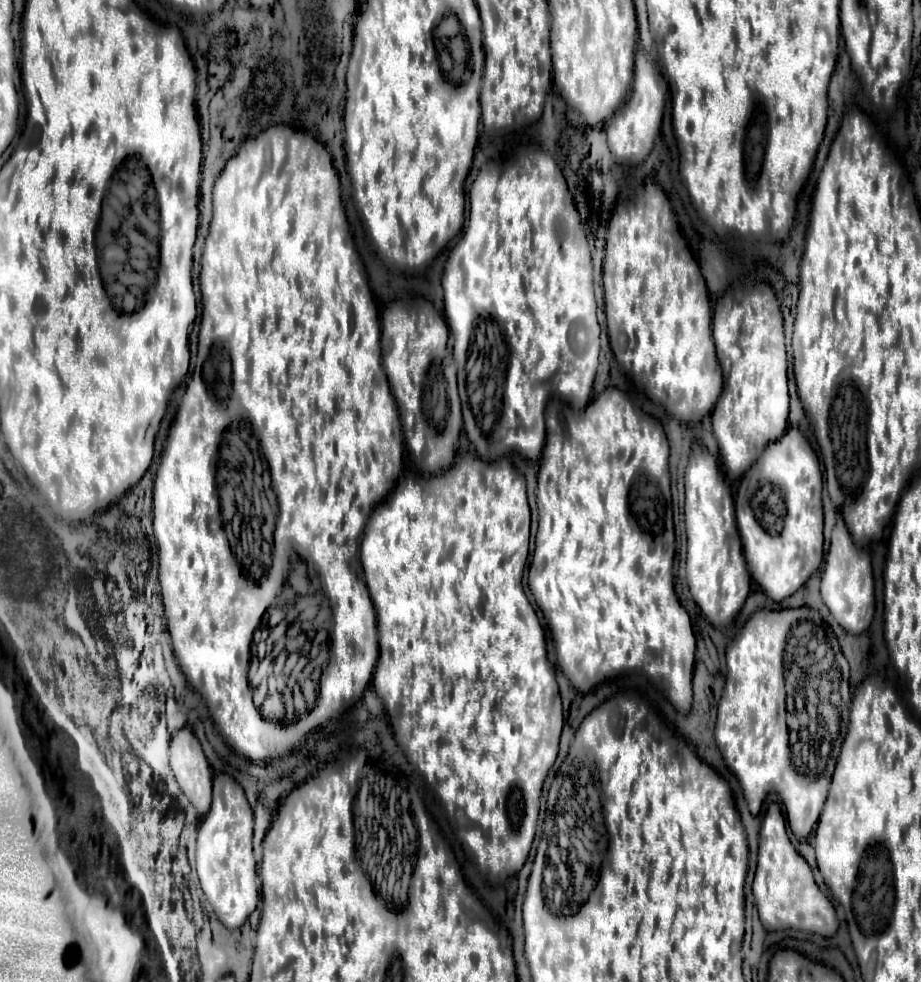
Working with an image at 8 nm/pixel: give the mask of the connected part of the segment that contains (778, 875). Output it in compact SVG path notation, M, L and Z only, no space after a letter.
M777 804L769 806L761 824L759 860L757 860L755 880L753 880L753 898L757 904L759 920L767 932L803 930L803 932L819 934L823 938L831 938L839 928L835 908L815 884L809 864L797 854L795 846L791 844L785 828L785 818Z

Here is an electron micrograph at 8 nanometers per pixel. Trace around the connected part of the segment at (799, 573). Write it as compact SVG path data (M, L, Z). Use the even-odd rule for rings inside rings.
M789 428L781 440L769 444L739 484L735 516L743 556L753 580L775 602L795 594L823 560L821 490L823 475L817 454L795 428Z

